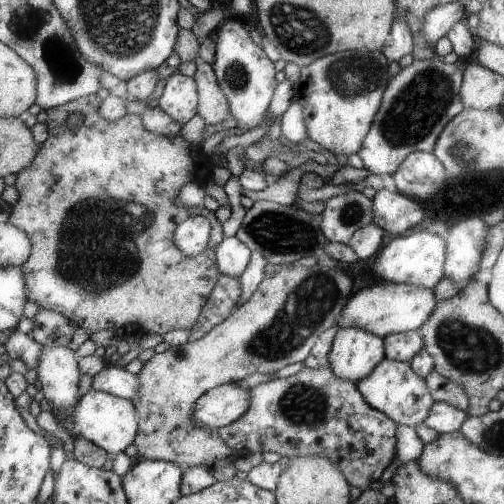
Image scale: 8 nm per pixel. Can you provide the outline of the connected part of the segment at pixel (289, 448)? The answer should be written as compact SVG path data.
M328 363L317 369L305 367L290 377L253 387L249 410L233 424L220 428L219 432L229 446L240 452L239 456L273 451L288 457L325 457L336 464L350 485L362 492L373 480L379 481L385 468L396 460L397 429L399 425L388 414L373 408L365 400L358 383L339 378Z

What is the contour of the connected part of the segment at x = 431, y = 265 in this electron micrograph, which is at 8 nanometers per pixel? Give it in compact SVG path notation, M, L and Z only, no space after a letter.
M416 229L399 235L397 238L387 242L376 255L375 266L373 266L375 274L373 276L377 277L380 280L379 282L407 283L434 289L445 278L447 243L445 238L441 238L437 234L431 234L431 232L427 232L426 230Z

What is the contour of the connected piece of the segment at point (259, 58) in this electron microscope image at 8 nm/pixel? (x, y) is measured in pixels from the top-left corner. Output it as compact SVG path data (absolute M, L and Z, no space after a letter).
M237 19L223 22L213 34L216 42L213 68L223 92L231 105L230 117L237 122L236 132L242 133L265 123L265 114L269 110L279 82L275 78L274 62L269 58L263 46L251 38L247 28Z

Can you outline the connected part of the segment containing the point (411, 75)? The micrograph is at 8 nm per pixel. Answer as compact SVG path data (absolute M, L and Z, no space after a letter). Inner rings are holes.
M439 56L434 59L416 59L408 67L402 68L401 72L389 81L376 120L373 121L372 129L365 137L363 148L358 152L364 160L365 167L372 174L392 175L400 169L400 164L403 164L405 159L415 151L433 153L445 127L466 108L462 98L463 84L464 69L459 64L443 62L442 57Z

